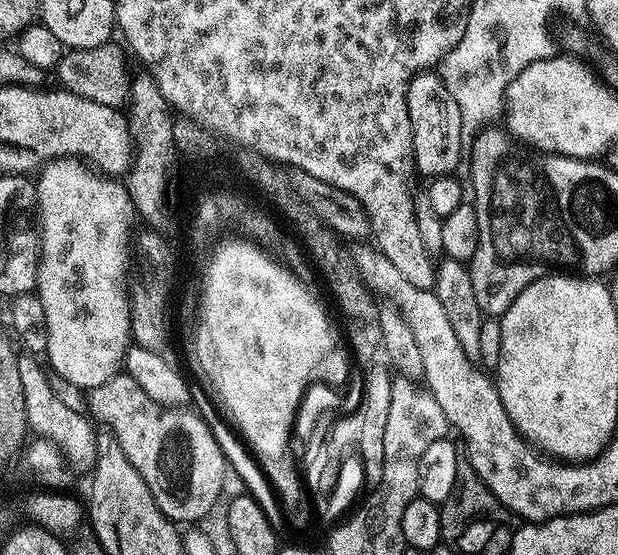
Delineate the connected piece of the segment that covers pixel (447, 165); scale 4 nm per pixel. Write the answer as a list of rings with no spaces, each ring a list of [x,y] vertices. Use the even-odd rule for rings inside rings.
[[[435,71],[419,73],[406,93],[409,123],[413,131],[413,155],[416,174],[423,179],[449,177],[456,172],[459,160],[465,157],[465,142],[461,131],[461,111],[442,76]]]

